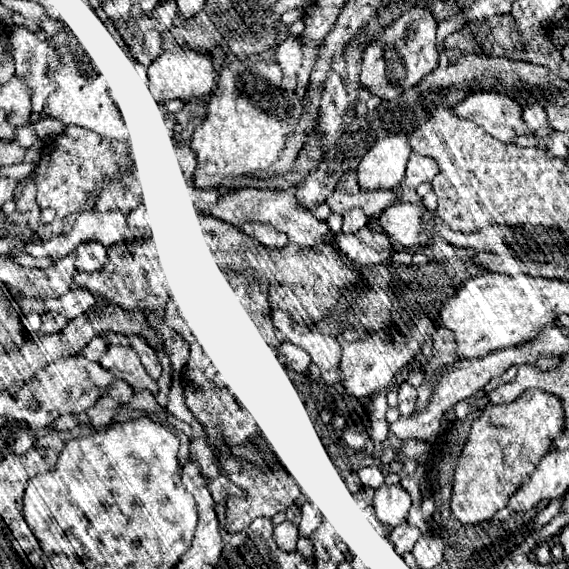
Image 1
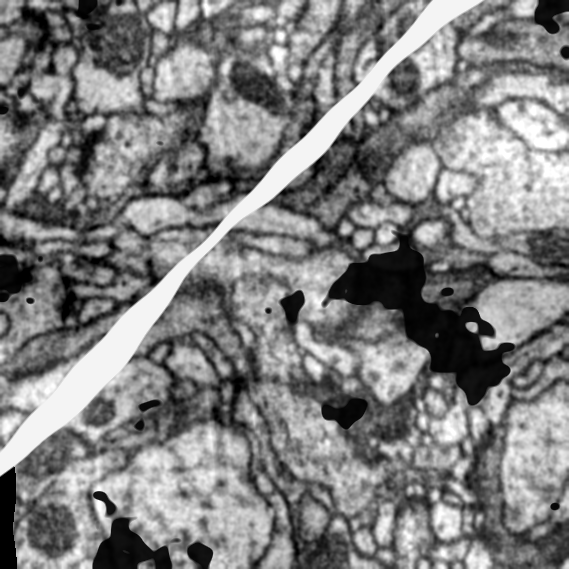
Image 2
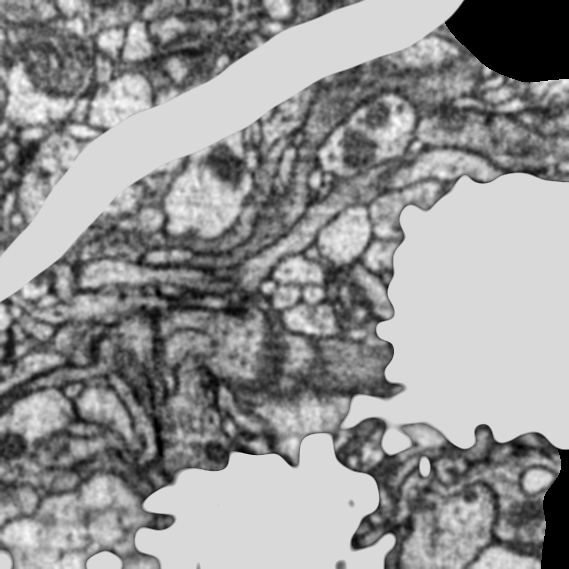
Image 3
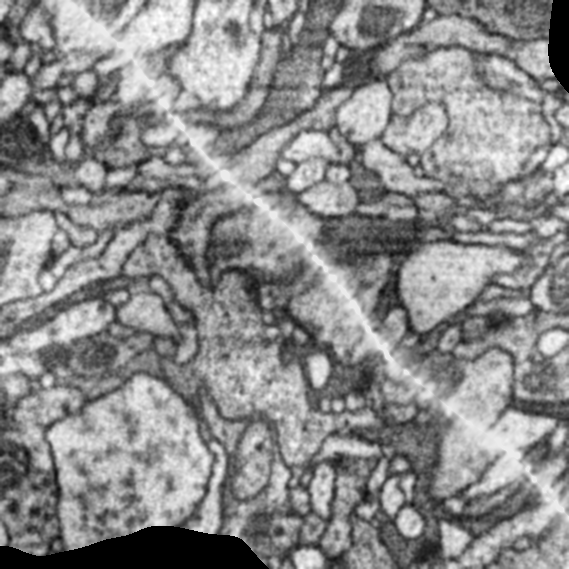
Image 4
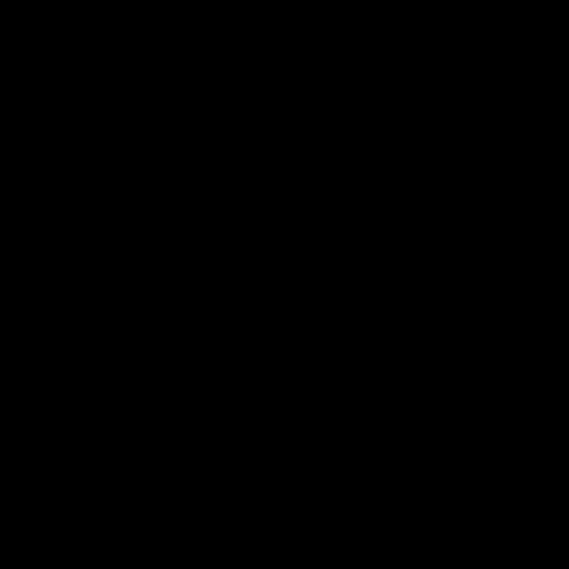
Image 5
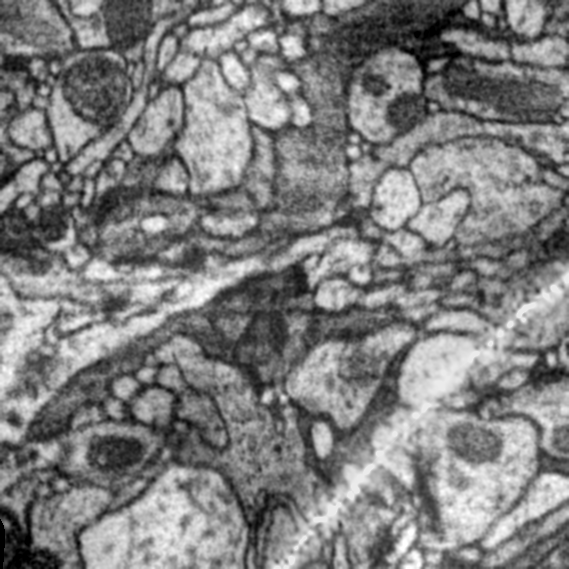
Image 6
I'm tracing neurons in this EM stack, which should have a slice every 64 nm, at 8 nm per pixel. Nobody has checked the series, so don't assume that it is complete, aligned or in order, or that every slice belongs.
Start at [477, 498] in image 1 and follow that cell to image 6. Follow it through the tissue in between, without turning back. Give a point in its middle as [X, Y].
[477, 465]

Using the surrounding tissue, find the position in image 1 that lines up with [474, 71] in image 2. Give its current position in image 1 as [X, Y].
[452, 62]

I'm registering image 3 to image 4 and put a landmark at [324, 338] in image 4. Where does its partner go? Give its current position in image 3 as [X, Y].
[281, 446]

